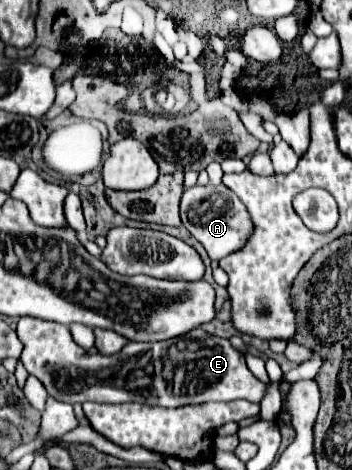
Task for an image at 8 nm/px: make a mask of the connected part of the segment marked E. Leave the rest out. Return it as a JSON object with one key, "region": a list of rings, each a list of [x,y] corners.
{"region":[[[23,316],[17,322],[17,336],[23,342],[21,362],[27,372],[45,384],[51,398],[69,404],[93,400],[113,404],[145,402],[173,408],[213,400],[229,402],[237,398],[261,402],[265,394],[265,384],[251,374],[245,356],[235,350],[229,340],[207,334],[201,328],[161,342],[129,342],[119,354],[97,356],[95,360],[87,360],[85,350],[73,342],[69,328],[57,322]]]}

